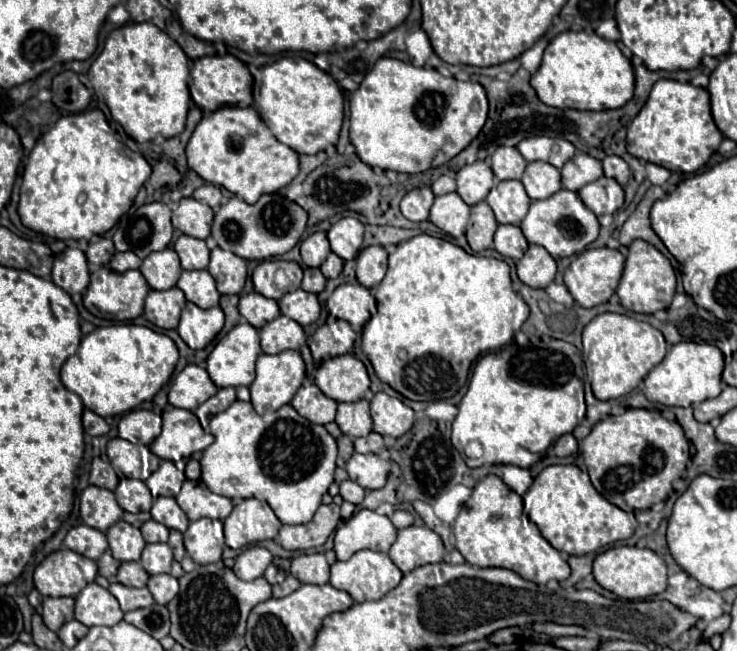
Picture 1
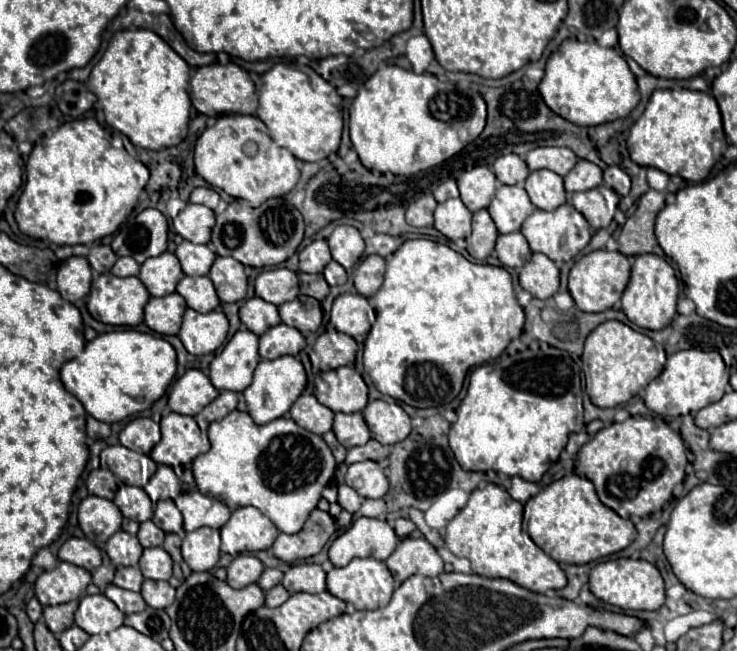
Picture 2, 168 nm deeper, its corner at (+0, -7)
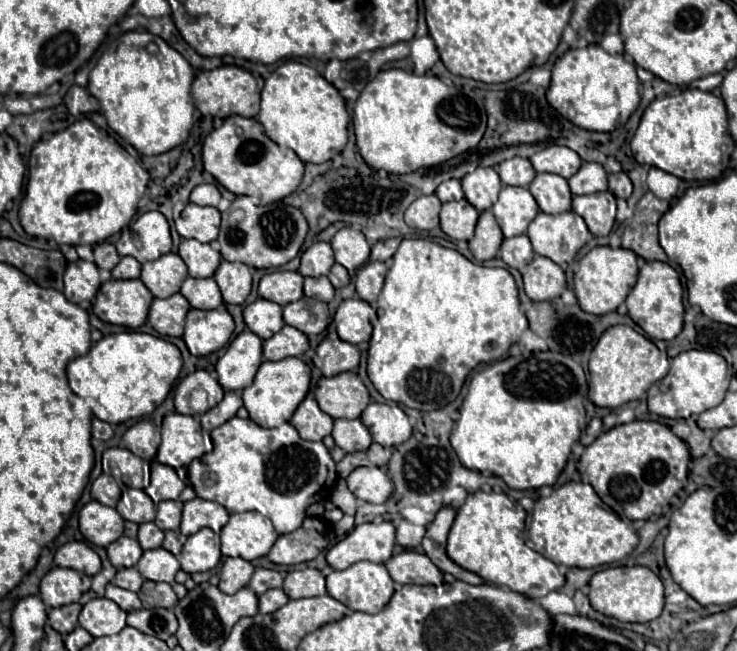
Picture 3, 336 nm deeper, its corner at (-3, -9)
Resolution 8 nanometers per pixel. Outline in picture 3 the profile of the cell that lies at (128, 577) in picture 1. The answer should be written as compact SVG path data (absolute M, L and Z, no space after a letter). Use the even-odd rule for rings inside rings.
M136 567L118 569L118 573L114 577L114 585L116 587L122 587L122 589L128 589L128 591L134 591L134 593L140 591L142 583L144 583L144 577L138 573Z

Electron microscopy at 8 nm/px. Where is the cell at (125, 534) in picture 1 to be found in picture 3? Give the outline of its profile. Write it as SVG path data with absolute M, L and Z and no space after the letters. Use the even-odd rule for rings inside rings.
M122 535L114 543L110 543L106 549L108 549L110 563L114 567L118 567L118 569L122 569L122 567L134 567L138 563L138 559L142 557L140 543L136 539L126 537L126 535Z

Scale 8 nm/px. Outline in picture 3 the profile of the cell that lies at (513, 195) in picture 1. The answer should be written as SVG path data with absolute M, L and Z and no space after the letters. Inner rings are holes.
M504 187L492 207L504 237L522 235L538 211L536 201L526 187Z

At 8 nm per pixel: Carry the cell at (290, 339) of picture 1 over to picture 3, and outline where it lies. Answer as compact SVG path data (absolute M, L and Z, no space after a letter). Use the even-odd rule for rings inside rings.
M284 325L276 335L264 341L264 357L268 361L280 361L284 357L298 357L308 351L308 339L302 331Z

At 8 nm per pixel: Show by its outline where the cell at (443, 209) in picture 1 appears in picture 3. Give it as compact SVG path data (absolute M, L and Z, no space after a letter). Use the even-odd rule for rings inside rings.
M466 199L442 203L440 227L448 237L470 241L470 237L474 235L476 221L478 221L478 211Z

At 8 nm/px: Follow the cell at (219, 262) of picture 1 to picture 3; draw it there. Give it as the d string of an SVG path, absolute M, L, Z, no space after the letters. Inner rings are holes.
M222 261L214 279L222 291L222 299L228 305L242 305L252 289L252 275L244 263Z

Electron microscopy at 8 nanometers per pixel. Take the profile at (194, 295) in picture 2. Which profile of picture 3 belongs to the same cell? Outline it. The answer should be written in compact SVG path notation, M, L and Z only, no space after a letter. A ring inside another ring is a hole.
M188 277L182 283L180 293L190 301L190 305L194 309L210 311L210 309L218 309L218 307L224 305L222 295L218 293L218 285L216 285L214 279L194 279L194 277Z

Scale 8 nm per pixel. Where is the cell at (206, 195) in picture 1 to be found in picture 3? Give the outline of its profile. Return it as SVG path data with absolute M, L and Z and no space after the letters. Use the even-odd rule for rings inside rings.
M198 185L192 195L190 195L190 201L196 203L196 205L212 205L216 207L218 201L220 201L220 191L216 189L216 185Z

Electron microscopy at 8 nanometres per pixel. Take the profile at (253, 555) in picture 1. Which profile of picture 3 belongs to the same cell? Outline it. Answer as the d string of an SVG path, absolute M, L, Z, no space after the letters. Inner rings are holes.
M228 557L226 563L222 565L222 571L220 571L220 589L228 595L240 591L242 587L246 587L250 583L250 577L254 575L254 565L242 557Z

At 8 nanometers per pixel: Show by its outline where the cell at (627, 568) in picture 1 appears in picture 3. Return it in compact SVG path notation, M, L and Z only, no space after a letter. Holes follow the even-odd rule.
M608 567L592 575L590 579L590 603L596 611L616 617L620 621L648 623L656 619L664 609L664 585L656 573L648 567Z

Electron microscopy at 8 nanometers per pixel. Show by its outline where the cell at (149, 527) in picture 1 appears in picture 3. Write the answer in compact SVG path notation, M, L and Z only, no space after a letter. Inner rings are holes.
M142 523L138 529L138 543L146 549L158 549L164 543L164 531L156 527L156 523Z

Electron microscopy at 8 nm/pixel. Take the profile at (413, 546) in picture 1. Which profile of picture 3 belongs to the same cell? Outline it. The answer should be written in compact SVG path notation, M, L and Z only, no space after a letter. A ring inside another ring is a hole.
M404 549L392 555L386 563L390 577L400 583L416 583L416 585L442 585L442 571L426 557L426 553L418 553L414 549Z

